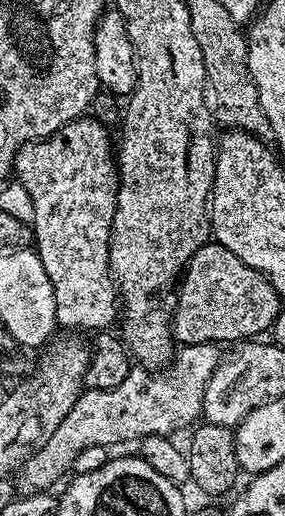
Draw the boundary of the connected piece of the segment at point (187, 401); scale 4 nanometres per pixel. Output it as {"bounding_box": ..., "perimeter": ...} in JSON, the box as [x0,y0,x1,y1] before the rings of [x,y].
{"bounding_box":[19,344,223,494],"perimeter":[[[187,344],[176,353],[171,370],[130,367],[127,378],[115,390],[82,391],[71,410],[59,422],[55,434],[45,445],[25,459],[19,469],[21,484],[29,494],[41,494],[72,469],[75,458],[87,446],[114,446],[128,440],[140,442],[146,436],[172,437],[180,428],[188,429],[202,419],[203,394],[213,371],[219,367],[223,352],[215,344]]]}

